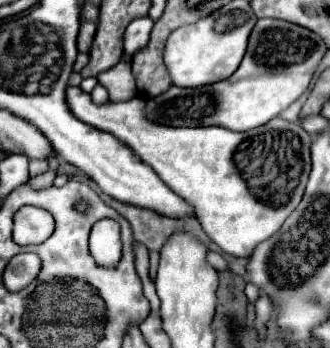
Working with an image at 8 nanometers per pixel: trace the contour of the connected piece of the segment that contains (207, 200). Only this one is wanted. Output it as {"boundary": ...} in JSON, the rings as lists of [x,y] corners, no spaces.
{"boundary":[[[73,87],[73,99],[67,101],[79,121],[113,133],[151,165],[171,191],[195,207],[203,231],[233,257],[249,257],[255,245],[277,233],[301,203],[311,169],[313,139],[299,123],[275,117],[245,133],[223,127],[167,127],[145,119],[141,97],[97,107],[89,93]]]}

